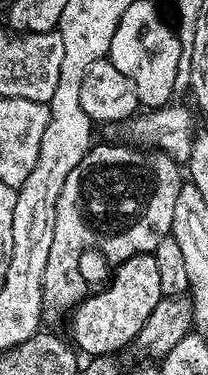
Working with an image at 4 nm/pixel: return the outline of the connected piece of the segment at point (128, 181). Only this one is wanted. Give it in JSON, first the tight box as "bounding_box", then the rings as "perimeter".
{"bounding_box":[43,143,181,321],"perimeter":[[[130,143],[119,145],[92,144],[91,149],[69,171],[61,196],[57,198],[57,219],[53,223],[53,244],[49,247],[49,260],[45,263],[43,280],[43,317],[55,321],[63,309],[74,310],[88,296],[87,281],[79,270],[86,249],[96,249],[107,261],[118,263],[133,255],[154,253],[161,239],[171,236],[173,206],[177,204],[177,191],[181,184],[181,165],[160,149],[136,147]]]}

